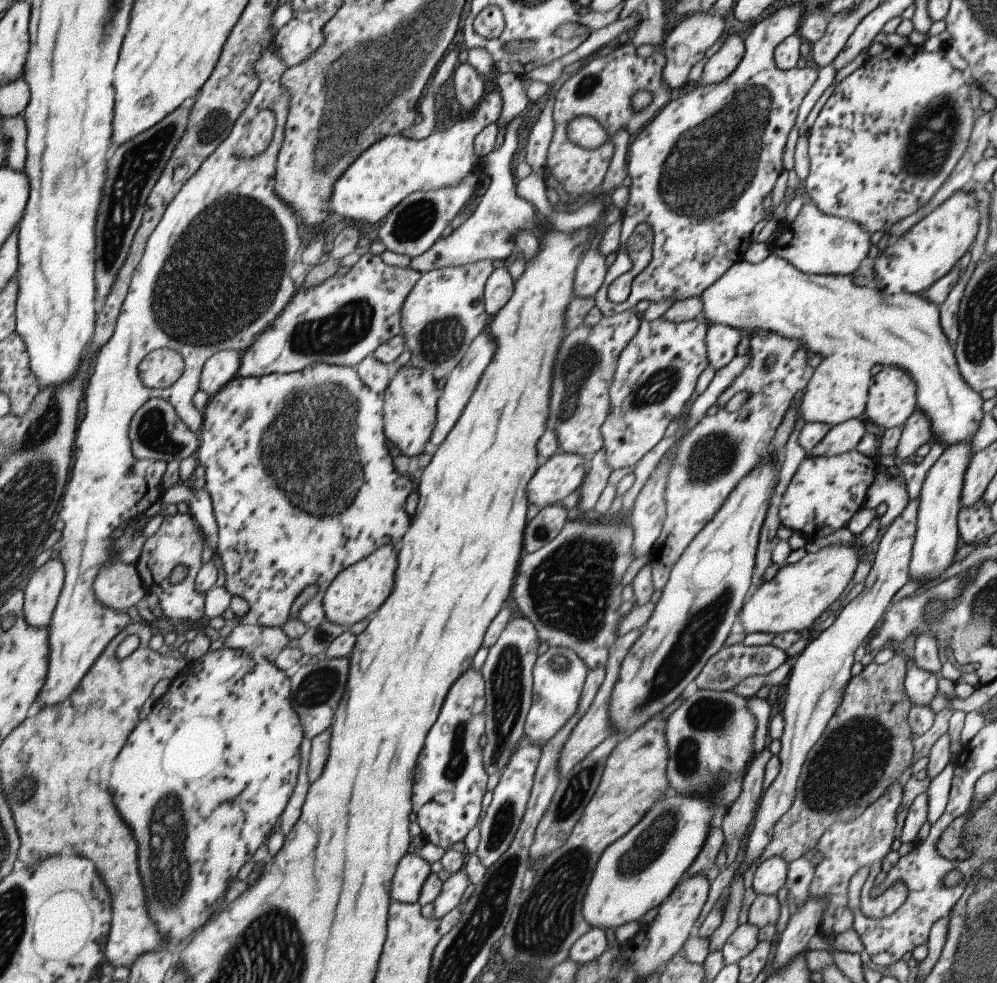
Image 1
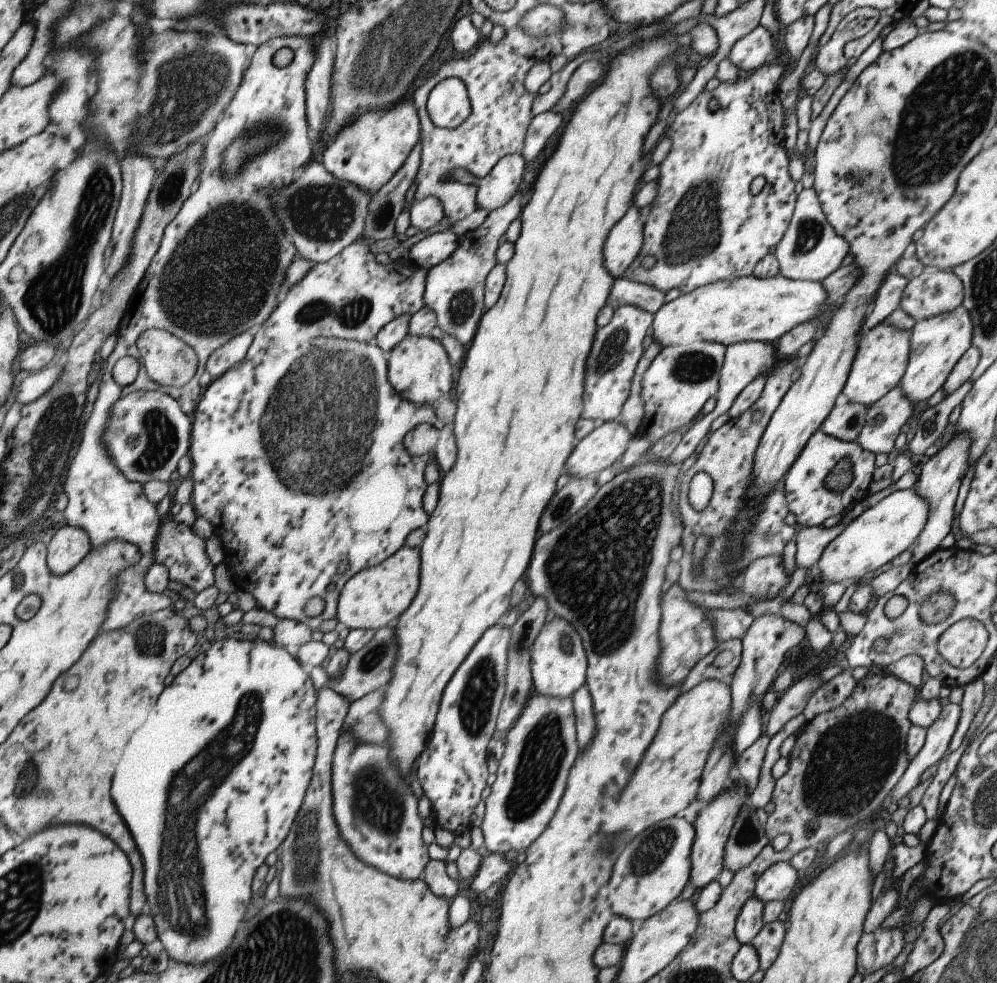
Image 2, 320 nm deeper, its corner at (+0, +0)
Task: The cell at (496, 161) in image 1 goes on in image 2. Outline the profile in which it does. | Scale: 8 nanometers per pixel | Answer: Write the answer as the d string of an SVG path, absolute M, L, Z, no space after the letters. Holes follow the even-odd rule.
M449 229L430 234L412 246L408 261L430 271L456 249L457 243L458 237Z

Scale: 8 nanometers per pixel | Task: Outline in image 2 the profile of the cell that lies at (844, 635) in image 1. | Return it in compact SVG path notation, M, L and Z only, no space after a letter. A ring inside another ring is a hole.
M961 431L958 435L953 433L947 444L930 456L921 466L921 470L917 475L916 491L919 496L928 500L930 512L924 522L923 530L920 530L919 536L909 548L912 552L912 558L909 561L913 564L917 564L923 557L939 548L939 542L951 530L951 523L954 522L953 506L955 506L955 498L957 498L957 489L970 466L969 447L970 436L965 431Z

